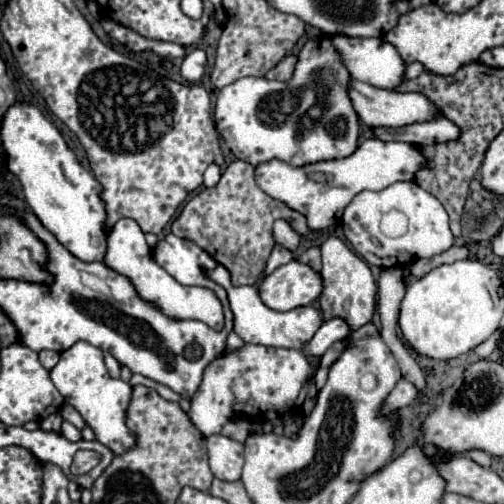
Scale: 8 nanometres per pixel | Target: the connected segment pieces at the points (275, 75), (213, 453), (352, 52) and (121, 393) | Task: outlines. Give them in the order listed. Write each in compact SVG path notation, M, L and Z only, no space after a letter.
M289 55L285 57L277 67L273 67L265 77L267 79L275 79L275 81L289 81L293 77L293 67L297 63L297 57L295 55Z
M211 435L207 437L207 451L211 473L217 479L225 479L231 483L241 477L241 469L243 469L241 443L223 435Z
M335 35L333 37L333 47L341 55L341 61L345 63L345 67L351 73L353 79L365 81L365 83L369 83L373 87L381 87L381 89L393 89L395 85L401 83L405 63L401 61L397 49L393 45L389 45L389 43L385 43L383 39L375 39L375 37L351 39L351 37Z
M79 341L71 349L61 353L59 363L49 371L49 377L57 391L65 397L65 403L69 403L73 409L79 411L79 415L85 419L85 423L95 431L95 437L99 443L109 447L115 455L123 455L125 451L135 447L135 435L125 423L127 405L133 393L133 387L121 379L111 379L105 363L103 363L103 351Z

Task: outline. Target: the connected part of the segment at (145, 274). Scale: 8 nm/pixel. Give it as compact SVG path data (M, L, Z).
M119 219L113 225L113 231L111 231L109 239L107 239L105 265L115 269L117 273L129 277L133 281L133 285L137 287L137 293L145 301L155 303L169 317L175 317L175 319L197 319L197 321L207 323L209 327L225 323L223 321L221 301L217 299L217 295L213 295L213 291L209 291L205 287L185 287L185 285L177 283L165 269L161 269L153 261L151 249L149 249L149 245L145 241L145 235L143 235L141 227L133 219Z

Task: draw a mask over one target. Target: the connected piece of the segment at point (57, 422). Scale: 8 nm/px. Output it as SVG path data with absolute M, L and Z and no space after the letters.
M53 413L53 415L49 415L47 419L43 419L41 423L39 423L39 427L43 429L43 431L61 431L61 423L63 423L63 417L59 415L59 413Z

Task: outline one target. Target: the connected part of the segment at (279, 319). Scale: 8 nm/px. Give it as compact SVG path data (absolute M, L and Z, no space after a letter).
M219 265L213 271L213 281L223 285L229 293L229 303L235 315L235 333L245 341L245 343L259 343L259 345L269 345L269 347L287 347L287 349L303 349L305 343L313 339L317 329L321 327L321 315L313 307L297 307L287 313L273 311L263 305L261 297L257 295L259 289L257 285L243 285L243 287L233 287L231 285L231 273Z

